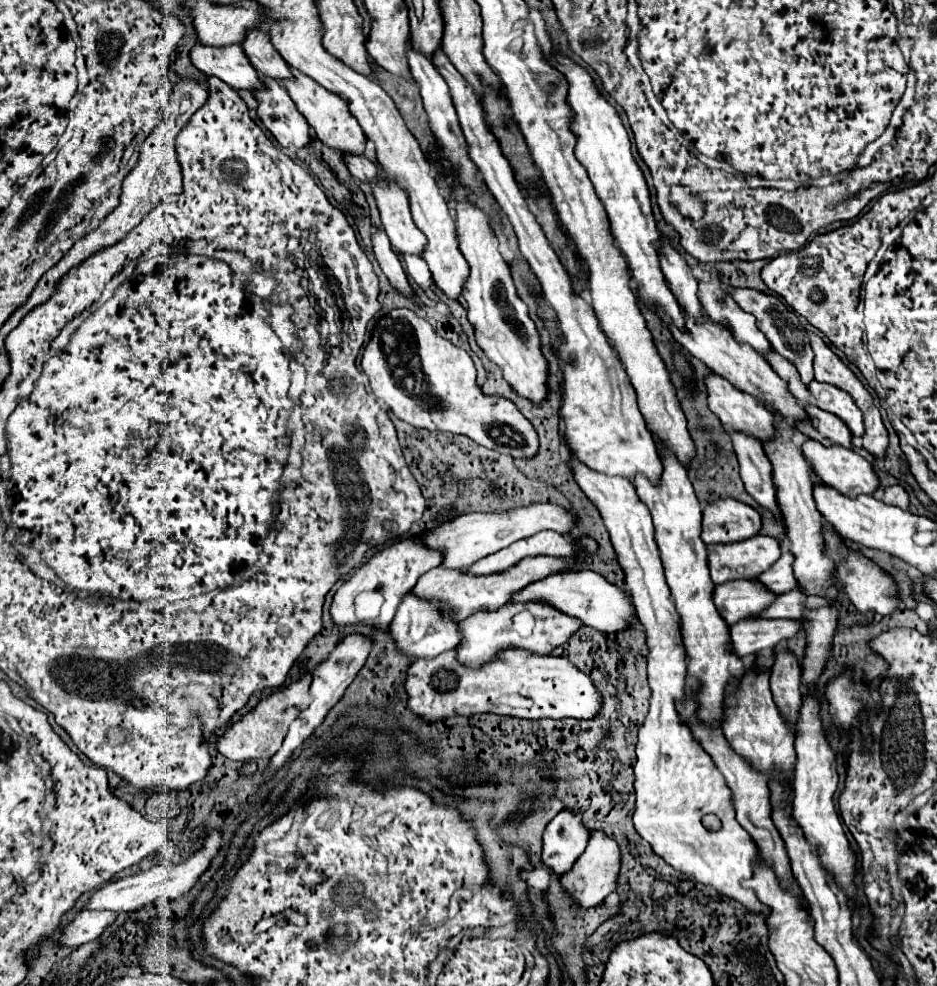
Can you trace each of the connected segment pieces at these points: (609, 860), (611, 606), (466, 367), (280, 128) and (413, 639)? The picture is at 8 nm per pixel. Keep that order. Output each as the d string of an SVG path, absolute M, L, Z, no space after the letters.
M592 831L586 851L578 857L574 867L560 877L560 885L566 889L566 893L570 893L570 897L574 897L574 901L578 901L578 905L582 905L582 909L590 909L592 905L600 905L604 897L616 889L618 869L620 869L620 849L616 841L608 839L602 831Z
M582 569L570 573L554 573L554 577L544 577L536 581L536 585L526 585L518 593L512 593L510 603L514 601L546 601L546 605L554 605L554 609L566 613L568 617L578 617L588 627L594 627L602 633L612 633L628 627L628 615L634 613L634 605L630 601L630 593L608 583L602 575Z
M392 309L378 319L370 341L364 347L360 365L370 379L374 395L382 399L398 419L414 427L466 435L476 443L498 453L512 455L514 459L530 459L534 453L538 453L540 443L534 425L518 411L510 399L484 395L476 385L476 369L470 355L464 349L452 345L448 339L440 337L436 329L424 317L418 317L418 313L412 309Z
M264 77L266 91L254 91L258 99L258 117L282 147L306 149L312 145L310 125L298 113L294 101L276 79Z
M408 593L402 601L402 605L396 611L396 617L390 625L390 637L396 643L398 651L410 661L418 661L422 657L438 657L444 651L450 651L458 645L460 641L460 633L458 633L458 625L454 625L454 621L446 615L446 613L438 613L438 609L434 609L432 605L420 601L418 597L414 597L412 593Z

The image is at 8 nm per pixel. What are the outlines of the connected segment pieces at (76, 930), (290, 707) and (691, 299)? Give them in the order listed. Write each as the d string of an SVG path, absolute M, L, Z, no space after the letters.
M86 909L86 911L78 913L76 919L70 925L66 925L60 943L68 945L68 947L76 947L76 945L88 943L88 941L96 939L114 921L116 921L116 913L110 913L110 911L88 911Z
M306 673L302 679L296 683L284 687L282 691L262 699L252 713L242 717L238 723L234 723L224 737L218 739L218 751L224 753L232 761L250 761L250 759L270 759L282 745L286 731L290 723L298 717L298 713L310 703L308 697L308 687L310 687L312 677Z
M662 239L660 265L674 297L678 299L680 307L684 307L684 313L700 321L704 317L704 309L698 297L698 281L690 273L688 263L678 255L676 249L672 249L672 245L666 239Z

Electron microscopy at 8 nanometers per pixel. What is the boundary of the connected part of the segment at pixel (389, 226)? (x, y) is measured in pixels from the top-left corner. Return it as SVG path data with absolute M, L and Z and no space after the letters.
M384 175L388 181L386 187L374 183L372 191L380 209L382 225L388 233L388 239L398 255L424 255L426 249L426 237L424 233L414 225L408 205L408 195L394 183L388 175Z

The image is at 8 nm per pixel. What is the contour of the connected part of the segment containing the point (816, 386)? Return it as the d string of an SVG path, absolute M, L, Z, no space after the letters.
M810 381L808 385L816 407L834 413L836 417L840 417L842 421L846 421L848 429L852 431L852 435L862 435L864 433L864 423L862 423L862 411L854 405L854 399L834 387L834 385L826 385L826 383L818 383L818 381Z

